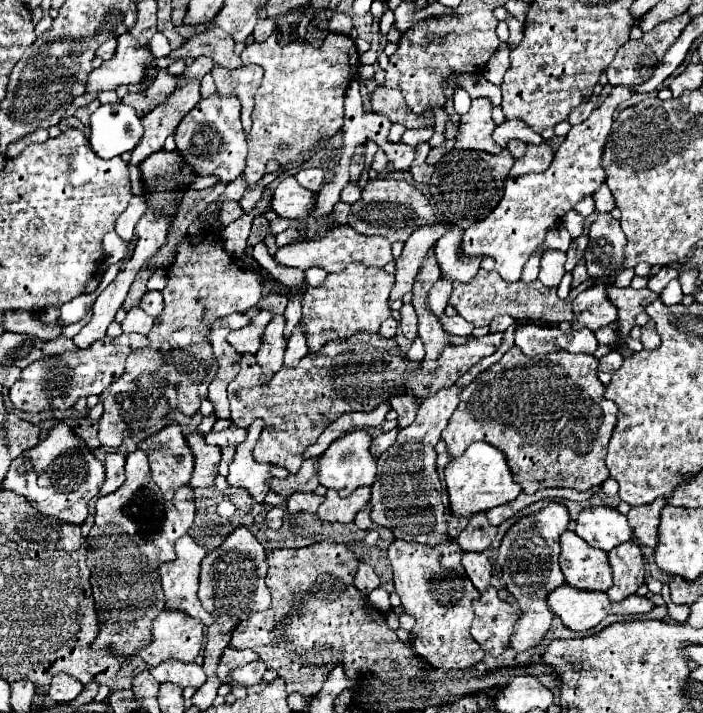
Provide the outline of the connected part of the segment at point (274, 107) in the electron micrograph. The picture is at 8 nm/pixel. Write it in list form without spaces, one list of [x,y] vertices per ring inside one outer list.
[[[274,33],[264,43],[248,45],[240,57],[244,63],[258,63],[264,69],[264,79],[252,111],[252,131],[248,135],[246,181],[254,185],[264,177],[268,161],[276,159],[280,165],[288,165],[302,151],[308,151],[320,139],[334,137],[342,129],[344,93],[360,61],[356,43],[338,33],[330,33],[320,49],[300,43],[280,47]]]

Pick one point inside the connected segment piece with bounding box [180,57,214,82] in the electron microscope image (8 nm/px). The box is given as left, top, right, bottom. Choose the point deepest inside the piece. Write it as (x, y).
(198, 69)

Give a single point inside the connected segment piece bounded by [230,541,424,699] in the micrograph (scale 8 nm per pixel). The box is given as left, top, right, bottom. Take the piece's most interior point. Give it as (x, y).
(317, 619)

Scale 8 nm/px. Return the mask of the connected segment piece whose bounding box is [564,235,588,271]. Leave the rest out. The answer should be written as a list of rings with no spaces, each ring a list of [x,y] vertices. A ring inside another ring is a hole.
[[[582,235],[582,237],[578,237],[578,239],[574,239],[572,243],[570,243],[570,249],[568,249],[568,259],[566,259],[566,271],[572,271],[574,267],[576,267],[576,263],[582,259],[582,255],[584,255],[584,249],[586,249],[586,245],[588,245],[588,235]]]

